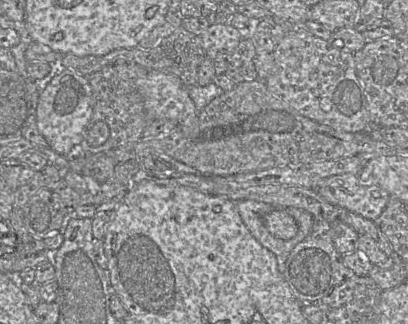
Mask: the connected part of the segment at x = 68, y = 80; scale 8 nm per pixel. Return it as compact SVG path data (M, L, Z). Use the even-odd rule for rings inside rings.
M65 68L51 79L39 96L36 109L38 130L52 150L68 156L75 145L80 145L93 110L94 97L88 77Z

